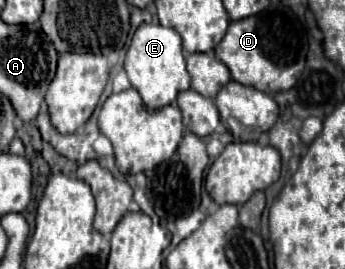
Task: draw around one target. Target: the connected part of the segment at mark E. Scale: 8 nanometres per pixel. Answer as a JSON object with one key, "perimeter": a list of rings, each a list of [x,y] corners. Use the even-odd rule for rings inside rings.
{"perimeter":[[[141,24],[135,30],[131,46],[125,56],[125,72],[149,110],[173,104],[177,94],[187,90],[191,84],[191,76],[185,70],[181,36],[177,36],[173,28],[165,28],[161,24]]]}

